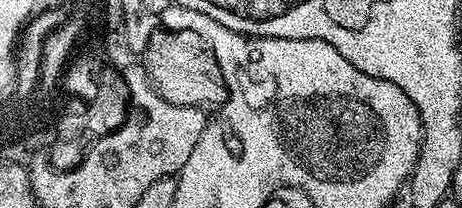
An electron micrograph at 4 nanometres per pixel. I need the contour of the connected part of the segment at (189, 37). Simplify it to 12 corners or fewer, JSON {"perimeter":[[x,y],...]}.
{"perimeter":[[159,28],[143,52],[157,94],[220,106],[219,63],[195,31]]}

